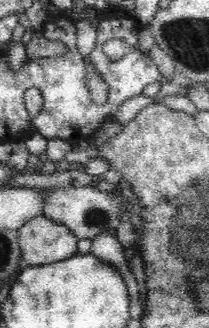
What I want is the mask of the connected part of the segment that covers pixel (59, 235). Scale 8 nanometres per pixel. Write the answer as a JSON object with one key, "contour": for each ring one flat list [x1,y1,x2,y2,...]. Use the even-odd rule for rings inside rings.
{"contour":[[46,216,32,218,18,233,21,261,27,266,61,262,79,252,79,238]]}

